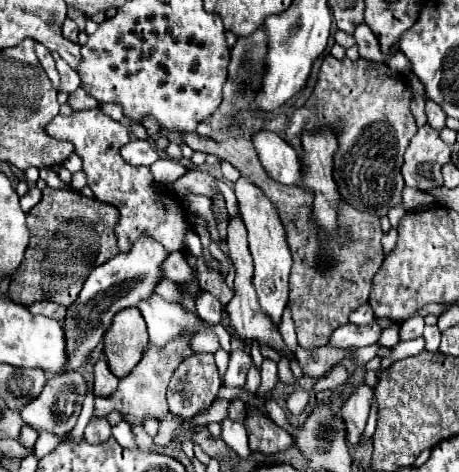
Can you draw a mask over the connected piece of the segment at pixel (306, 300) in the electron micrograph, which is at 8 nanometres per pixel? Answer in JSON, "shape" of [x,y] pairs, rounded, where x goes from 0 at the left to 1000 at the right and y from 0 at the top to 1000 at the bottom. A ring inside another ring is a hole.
{"shape":[[[394,282],[403,303],[420,320],[468,324],[473,333],[508,345],[529,375],[556,388],[603,439],[612,472],[625,494],[625,515],[638,540],[638,570],[630,591],[630,655],[643,680],[647,718],[660,739],[686,739],[712,731],[721,701],[760,680],[760,667],[804,633],[804,608],[813,583],[826,574],[839,540],[830,523],[830,460],[817,451],[791,451],[765,434],[739,434],[739,477],[752,502],[725,506],[678,477],[678,405],[660,396],[625,396],[590,383],[573,362],[560,324],[538,294],[464,299],[429,282]]]}

